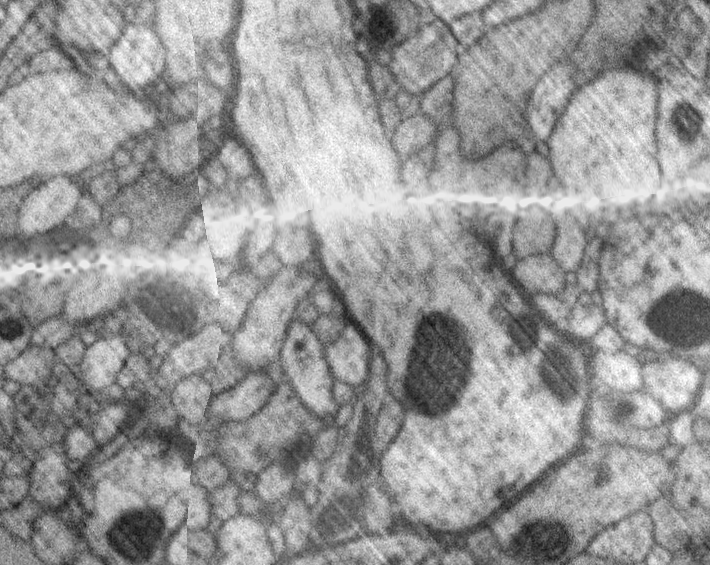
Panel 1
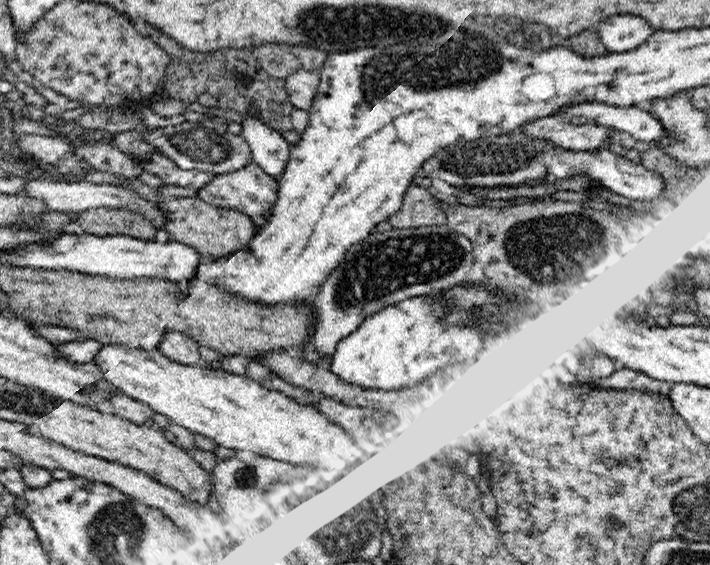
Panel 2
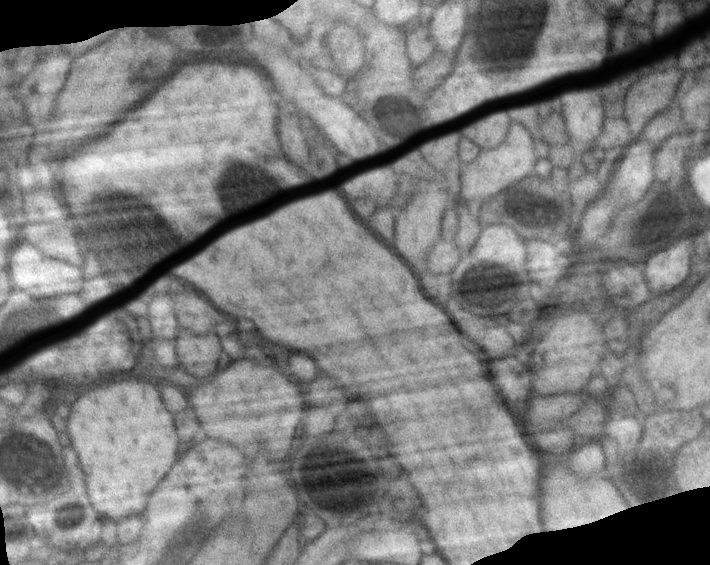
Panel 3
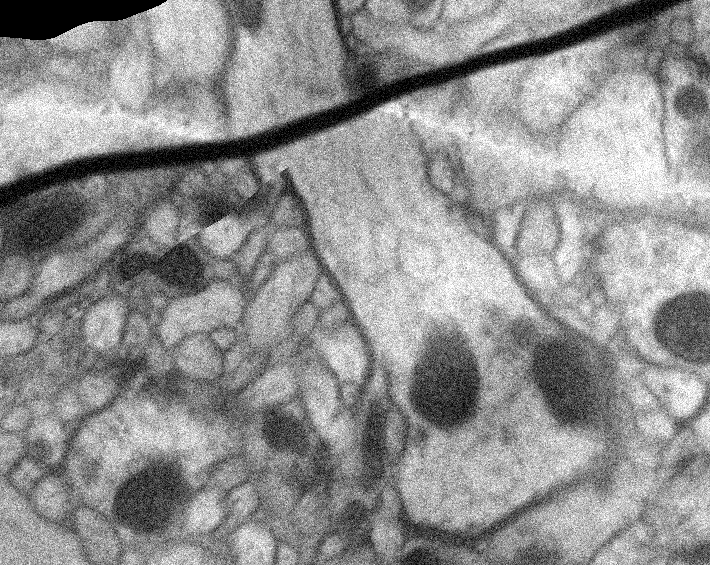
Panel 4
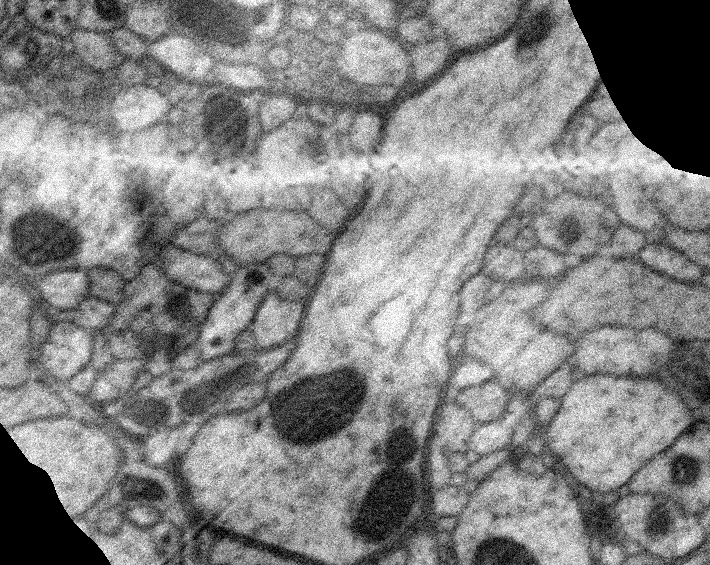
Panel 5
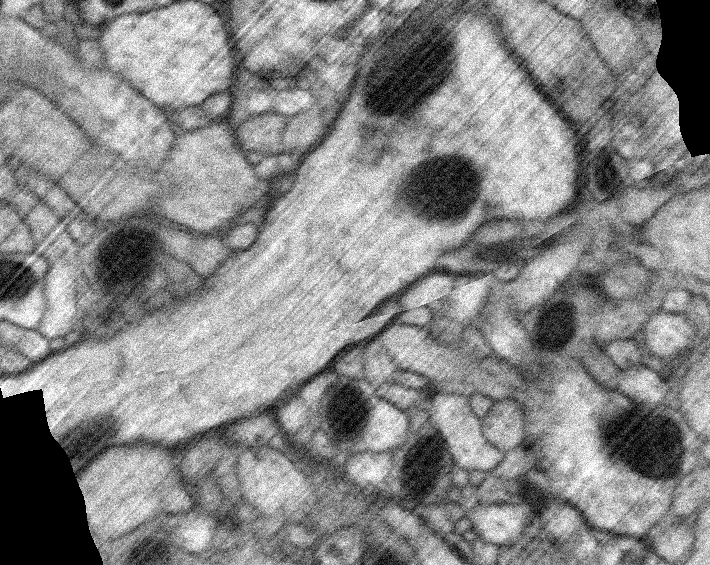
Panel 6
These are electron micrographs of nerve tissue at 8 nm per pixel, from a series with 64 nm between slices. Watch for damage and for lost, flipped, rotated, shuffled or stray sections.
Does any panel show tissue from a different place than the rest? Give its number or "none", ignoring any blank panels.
2

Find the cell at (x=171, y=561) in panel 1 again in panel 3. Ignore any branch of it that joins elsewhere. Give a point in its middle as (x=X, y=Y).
(x=446, y=22)

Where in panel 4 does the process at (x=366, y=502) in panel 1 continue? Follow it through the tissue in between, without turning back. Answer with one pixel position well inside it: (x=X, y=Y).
(x=387, y=537)

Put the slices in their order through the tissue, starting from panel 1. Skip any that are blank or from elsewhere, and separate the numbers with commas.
1, 5, 4, 6, 3

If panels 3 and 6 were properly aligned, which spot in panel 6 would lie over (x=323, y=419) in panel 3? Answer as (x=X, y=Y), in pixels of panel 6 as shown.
(x=189, y=252)

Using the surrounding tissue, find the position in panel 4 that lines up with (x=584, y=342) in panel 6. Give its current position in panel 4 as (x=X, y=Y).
(x=264, y=459)

